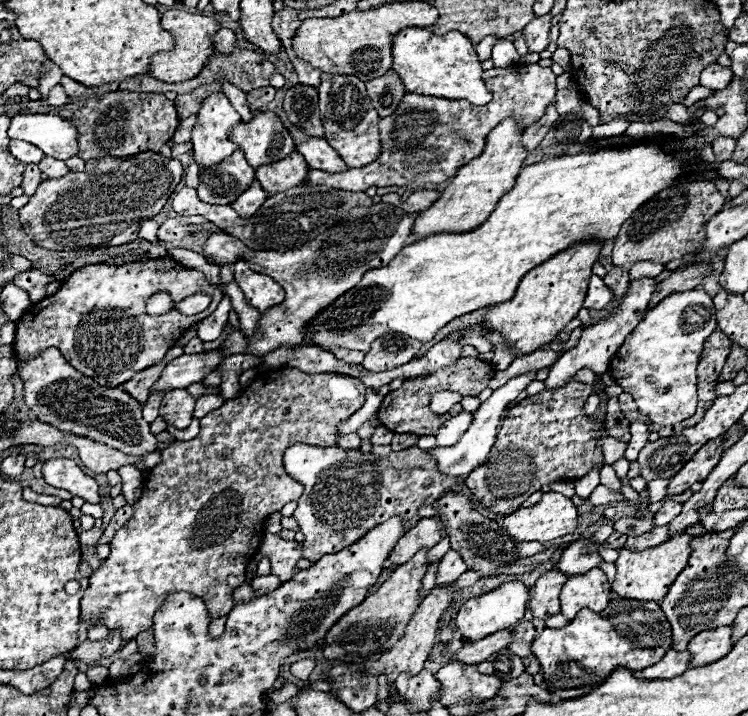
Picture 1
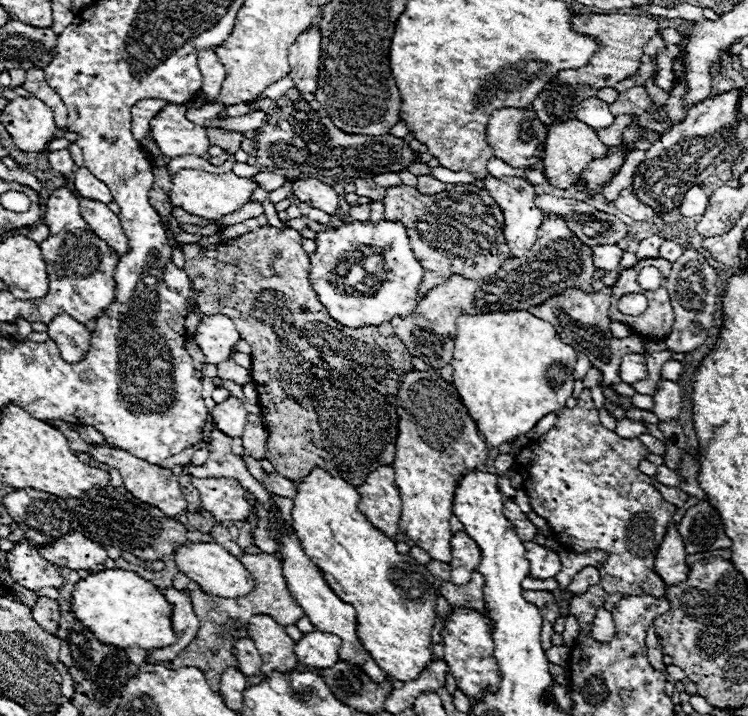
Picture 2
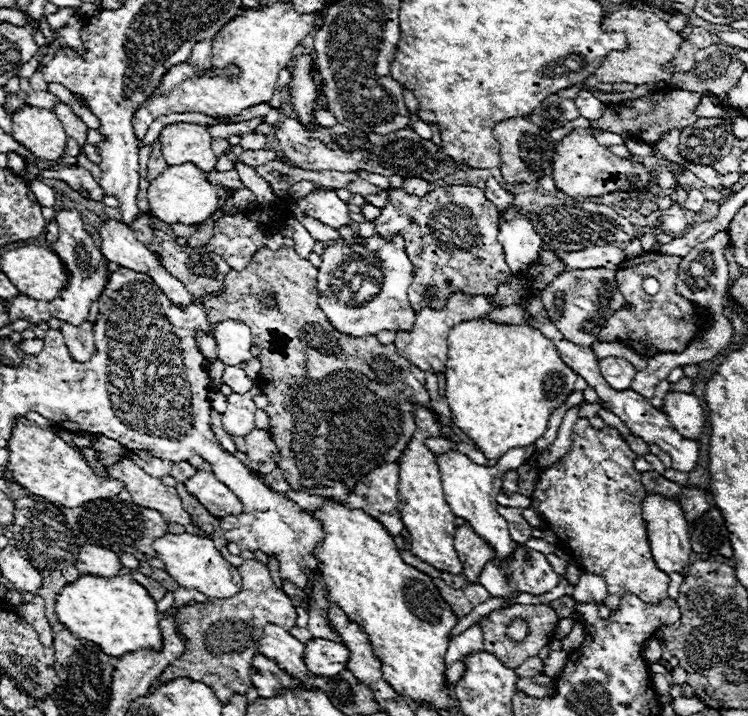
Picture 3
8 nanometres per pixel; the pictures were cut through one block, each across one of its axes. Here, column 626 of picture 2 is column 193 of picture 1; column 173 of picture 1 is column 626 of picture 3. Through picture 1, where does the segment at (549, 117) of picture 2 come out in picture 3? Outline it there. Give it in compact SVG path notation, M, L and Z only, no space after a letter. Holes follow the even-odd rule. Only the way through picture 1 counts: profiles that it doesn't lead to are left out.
M626 8L626 10L618 10L612 12L604 18L602 22L604 30L614 30L614 32L624 32L628 38L628 50L622 52L610 52L606 56L606 60L602 62L602 66L596 70L596 74L592 74L590 78L586 78L584 82L590 88L596 88L598 82L626 82L626 84L660 84L672 82L672 76L676 74L676 70L666 68L666 64L674 58L674 54L680 50L684 38L680 32L674 32L668 28L668 24L664 20L660 20L656 14L652 12L644 12L644 10L636 10L636 8Z

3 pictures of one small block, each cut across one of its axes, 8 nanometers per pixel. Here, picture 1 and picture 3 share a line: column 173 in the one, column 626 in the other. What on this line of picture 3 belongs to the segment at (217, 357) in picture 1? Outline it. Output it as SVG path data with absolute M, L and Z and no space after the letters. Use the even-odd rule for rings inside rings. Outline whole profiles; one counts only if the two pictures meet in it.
M604 358L600 360L600 370L606 382L614 386L614 390L628 390L632 384L632 378L636 374L634 366L628 360L622 358Z

